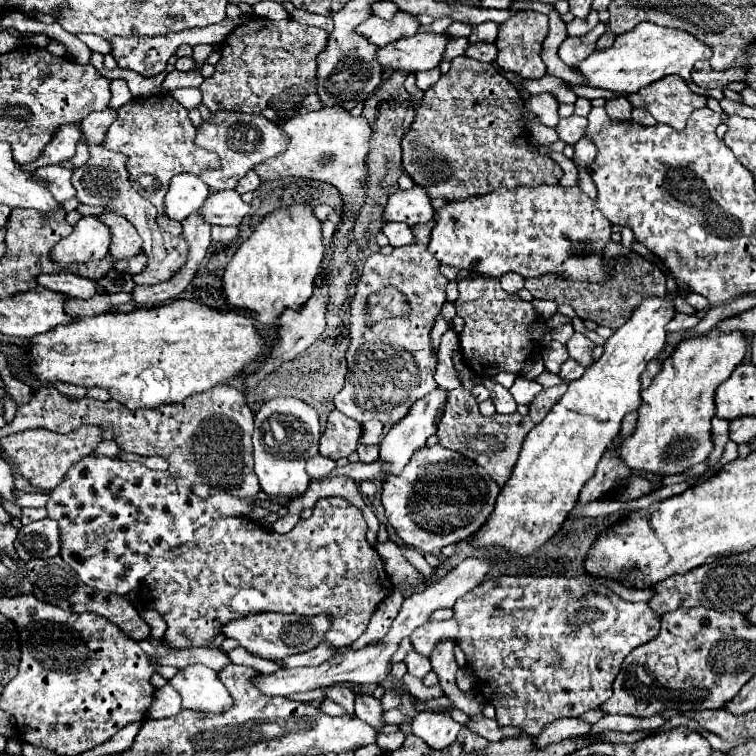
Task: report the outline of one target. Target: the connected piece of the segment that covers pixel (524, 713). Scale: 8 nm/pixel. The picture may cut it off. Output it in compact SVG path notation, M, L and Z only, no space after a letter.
M501 575L495 579L487 579L479 583L475 589L465 593L457 603L453 605L455 621L459 623L459 635L457 635L457 645L463 649L467 655L467 667L475 673L475 691L483 693L485 699L495 707L497 711L497 723L501 727L505 725L515 725L525 733L539 733L547 723L553 723L563 717L579 717L581 713L589 709L597 709L603 701L607 701L613 695L613 681L617 673L621 671L623 659L639 645L651 641L659 633L659 615L653 615L647 603L629 603L619 599L615 593L607 593L603 585L593 583L589 577L579 577L579 579L565 579L565 577L511 577L511 575Z

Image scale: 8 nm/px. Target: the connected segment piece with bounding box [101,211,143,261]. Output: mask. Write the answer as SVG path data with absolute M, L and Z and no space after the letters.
M107 211L101 217L113 229L113 239L111 239L111 245L109 245L109 253L113 257L127 261L127 259L133 259L139 253L143 253L143 243L141 243L139 233L135 231L135 227L123 215Z

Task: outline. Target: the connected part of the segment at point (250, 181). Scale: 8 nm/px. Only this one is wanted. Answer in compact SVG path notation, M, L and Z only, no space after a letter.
M249 171L249 173L247 173L247 175L237 183L235 191L237 191L239 195L243 195L243 193L247 193L247 191L255 191L259 185L261 185L259 175L257 175L255 171Z

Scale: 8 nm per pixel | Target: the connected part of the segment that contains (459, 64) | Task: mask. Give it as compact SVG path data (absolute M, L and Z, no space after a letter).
M455 57L451 69L441 75L441 79L425 91L421 107L415 115L415 123L409 135L403 137L403 169L413 177L413 181L425 187L435 197L445 197L447 201L461 201L465 197L485 195L499 187L515 189L519 185L557 185L563 177L563 169L549 157L533 153L525 133L517 135L521 123L517 123L517 99L519 91L493 69L491 63L481 63L469 57Z

